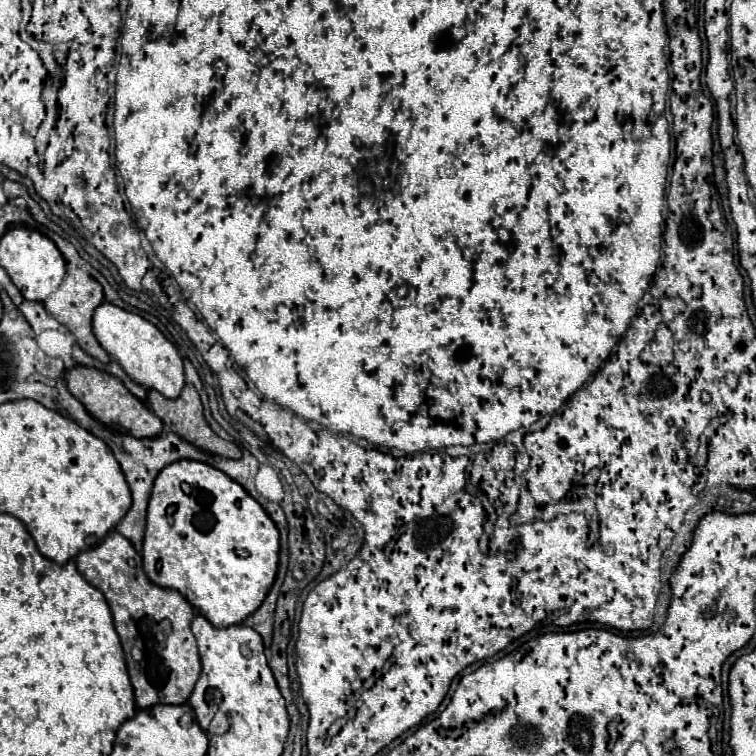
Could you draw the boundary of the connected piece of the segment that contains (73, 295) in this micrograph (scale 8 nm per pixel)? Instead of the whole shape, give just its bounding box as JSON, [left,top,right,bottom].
[43,268,111,364]

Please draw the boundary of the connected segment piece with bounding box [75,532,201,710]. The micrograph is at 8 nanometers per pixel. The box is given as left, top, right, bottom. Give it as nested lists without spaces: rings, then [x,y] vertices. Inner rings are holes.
[[[111,532],[97,548],[79,554],[75,564],[85,580],[99,588],[109,602],[115,630],[123,644],[137,708],[187,704],[201,674],[201,660],[191,632],[191,622],[195,618],[191,604],[179,592],[155,586],[143,572],[141,556],[131,542],[117,532]]]

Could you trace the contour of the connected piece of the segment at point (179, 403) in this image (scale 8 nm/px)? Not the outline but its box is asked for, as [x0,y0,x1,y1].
[147,384,241,460]

